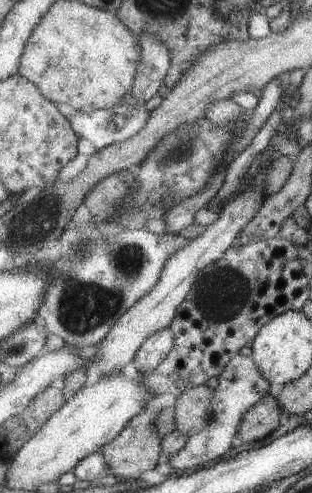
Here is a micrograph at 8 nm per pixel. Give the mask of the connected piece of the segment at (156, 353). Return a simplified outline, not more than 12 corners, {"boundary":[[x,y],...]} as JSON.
{"boundary":[[171,327],[153,334],[137,352],[133,369],[150,373],[173,350]]}

